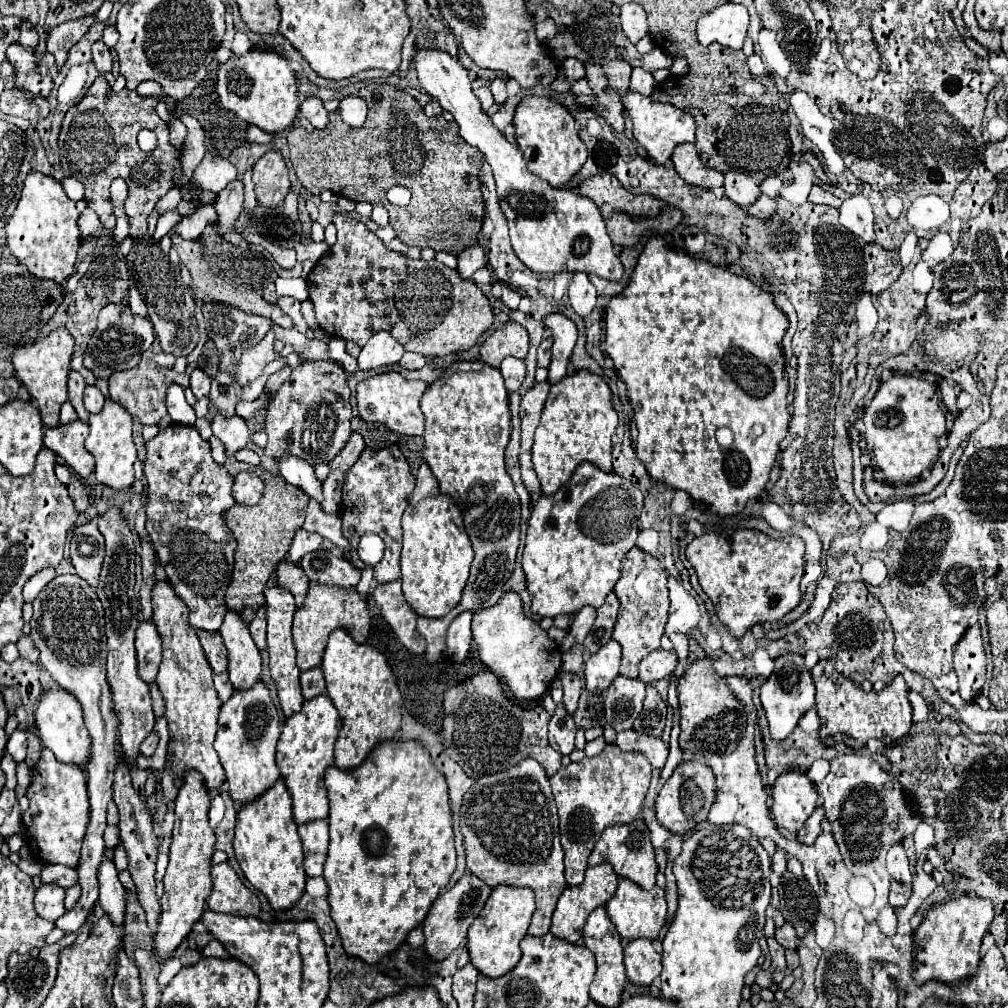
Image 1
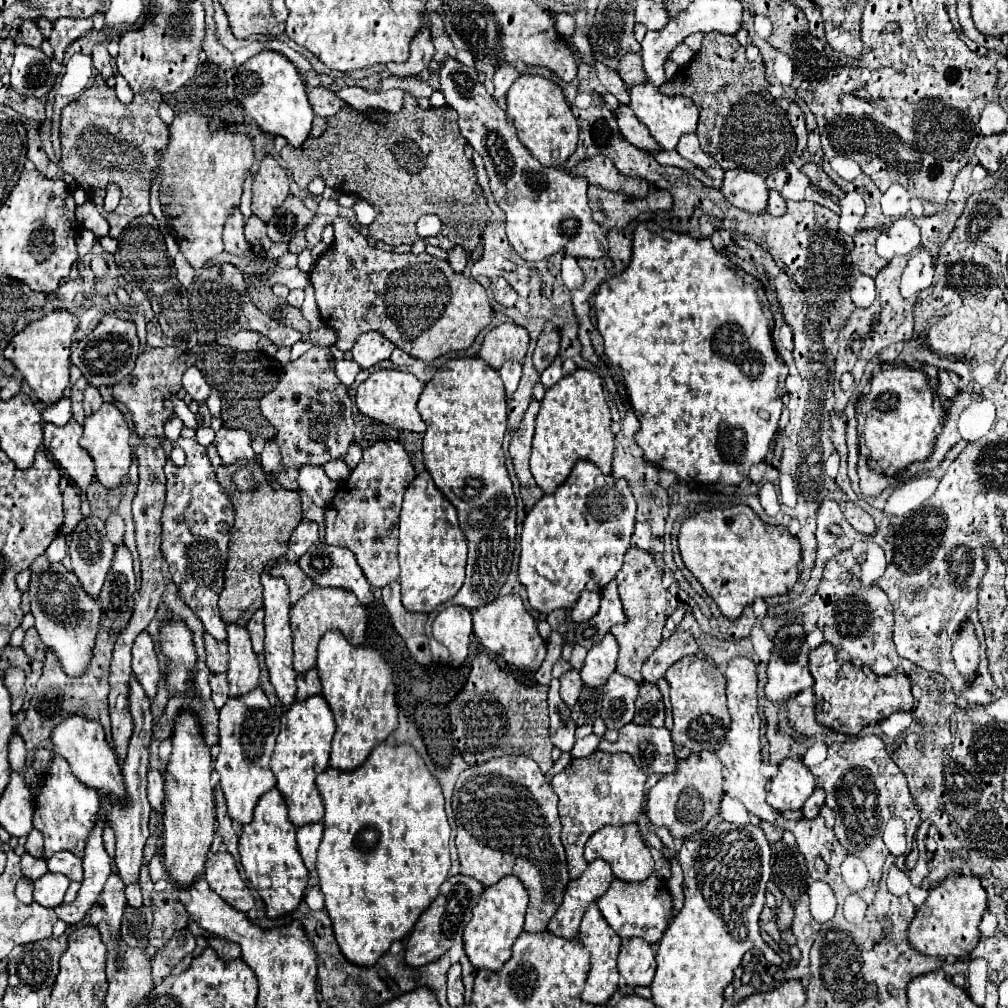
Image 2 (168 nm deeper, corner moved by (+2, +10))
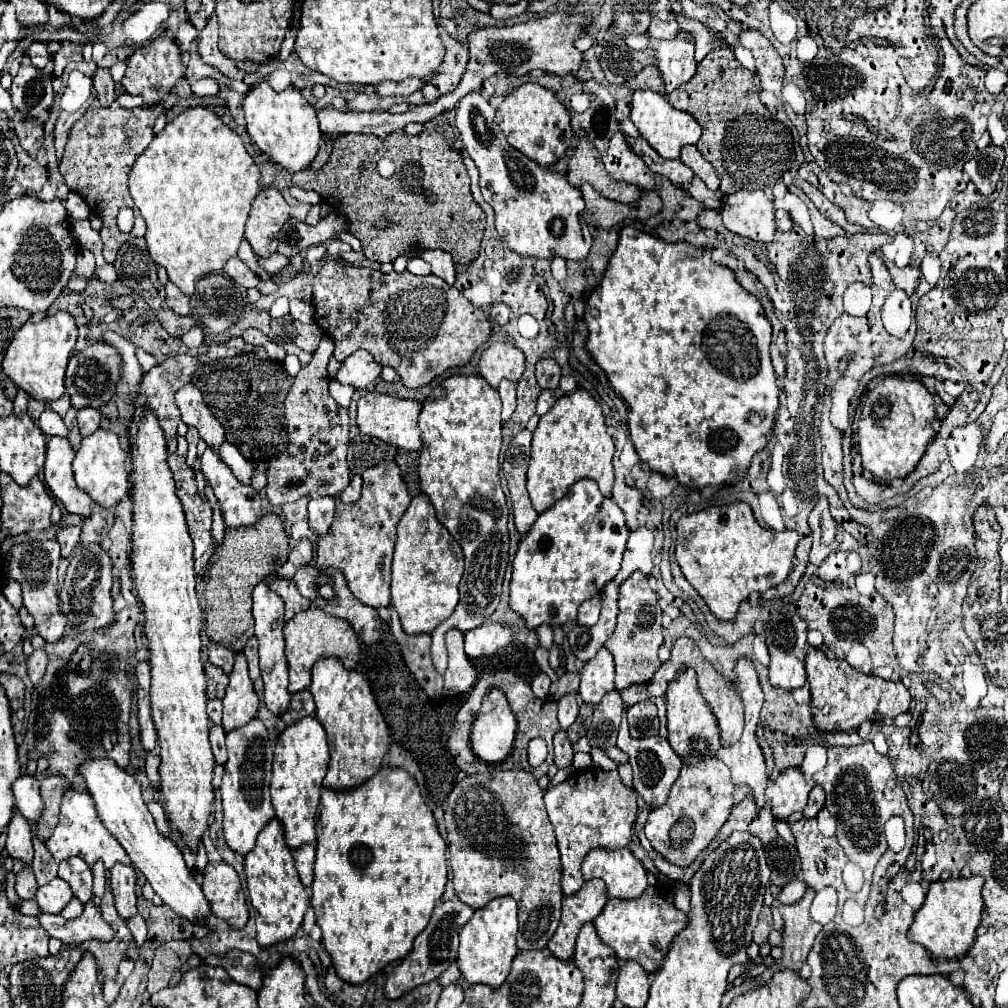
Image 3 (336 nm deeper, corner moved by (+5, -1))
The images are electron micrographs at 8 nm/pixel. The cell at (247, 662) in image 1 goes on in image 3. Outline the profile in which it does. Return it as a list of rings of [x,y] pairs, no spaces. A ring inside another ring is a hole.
[[[237,653],[233,671],[229,675],[227,695],[223,697],[223,729],[225,733],[247,725],[255,719],[259,707],[257,693],[253,691],[253,681],[247,675],[247,661],[243,653]]]

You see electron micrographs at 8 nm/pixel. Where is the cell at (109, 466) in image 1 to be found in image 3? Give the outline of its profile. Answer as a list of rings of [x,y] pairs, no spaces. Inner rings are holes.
[[[99,429],[93,435],[89,435],[89,437],[83,439],[81,449],[77,451],[75,461],[73,461],[73,471],[75,471],[77,487],[81,491],[87,491],[89,497],[97,505],[101,505],[105,509],[117,505],[125,497],[125,493],[129,491],[127,453],[123,451],[123,447],[119,443],[119,437],[115,433],[111,433],[111,431]]]

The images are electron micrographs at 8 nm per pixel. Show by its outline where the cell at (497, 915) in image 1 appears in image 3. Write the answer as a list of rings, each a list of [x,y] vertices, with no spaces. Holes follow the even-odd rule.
[[[497,897],[483,909],[477,909],[469,923],[459,931],[459,971],[467,983],[483,983],[493,989],[501,987],[509,975],[511,961],[519,953],[515,945],[517,937],[517,903],[511,897]]]

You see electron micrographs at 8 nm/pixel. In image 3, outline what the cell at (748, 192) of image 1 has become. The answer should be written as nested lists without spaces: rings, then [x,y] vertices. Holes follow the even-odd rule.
[[[737,191],[725,197],[721,207],[725,227],[741,237],[759,243],[771,243],[775,239],[775,209],[765,191]]]

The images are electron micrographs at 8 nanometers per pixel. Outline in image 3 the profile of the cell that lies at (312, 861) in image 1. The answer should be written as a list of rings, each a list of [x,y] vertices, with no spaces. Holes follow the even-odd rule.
[[[301,845],[293,851],[295,867],[299,871],[299,879],[305,887],[311,887],[313,881],[313,863],[315,863],[315,845]]]

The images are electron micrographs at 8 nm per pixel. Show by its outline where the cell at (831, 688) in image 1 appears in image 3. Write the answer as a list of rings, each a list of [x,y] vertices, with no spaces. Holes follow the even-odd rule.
[[[811,647],[805,657],[805,669],[811,685],[811,713],[819,731],[855,731],[863,721],[889,721],[909,709],[911,695],[903,683],[885,681],[871,673],[865,675],[833,651]]]

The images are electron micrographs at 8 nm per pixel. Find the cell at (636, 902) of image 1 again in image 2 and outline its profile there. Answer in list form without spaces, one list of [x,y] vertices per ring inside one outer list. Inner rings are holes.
[[[654,874],[642,882],[624,882],[616,878],[606,890],[606,894],[598,900],[598,908],[606,918],[606,922],[614,928],[614,932],[620,934],[620,938],[640,936],[650,944],[660,940],[660,936],[664,934],[664,930],[672,920],[670,894],[666,890],[666,884]]]

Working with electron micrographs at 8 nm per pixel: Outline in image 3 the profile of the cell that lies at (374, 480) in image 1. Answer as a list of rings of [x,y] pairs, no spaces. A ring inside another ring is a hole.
[[[381,461],[363,475],[363,495],[357,503],[337,503],[335,521],[329,535],[317,541],[317,567],[333,567],[343,571],[351,593],[369,607],[387,607],[391,603],[391,557],[395,547],[395,529],[409,507],[409,493],[401,481],[399,467]]]

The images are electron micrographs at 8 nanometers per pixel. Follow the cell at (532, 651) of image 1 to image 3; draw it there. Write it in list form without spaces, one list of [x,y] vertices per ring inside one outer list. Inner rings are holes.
[[[491,623],[465,633],[465,655],[471,659],[487,657],[513,641],[513,627]]]

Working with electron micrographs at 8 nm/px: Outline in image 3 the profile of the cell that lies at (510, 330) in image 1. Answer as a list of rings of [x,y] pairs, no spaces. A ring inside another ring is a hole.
[[[493,343],[487,347],[479,361],[479,375],[497,389],[503,379],[517,383],[525,371],[523,353],[511,343]]]

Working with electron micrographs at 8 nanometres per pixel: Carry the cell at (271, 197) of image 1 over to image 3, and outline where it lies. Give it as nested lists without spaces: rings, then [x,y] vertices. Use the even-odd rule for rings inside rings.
[[[275,187],[261,189],[251,205],[245,225],[245,239],[255,255],[269,257],[277,251],[277,235],[289,219],[289,205]]]

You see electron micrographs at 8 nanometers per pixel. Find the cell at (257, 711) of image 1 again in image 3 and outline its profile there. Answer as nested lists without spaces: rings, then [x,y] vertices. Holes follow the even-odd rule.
[[[253,719],[245,727],[227,733],[227,751],[229,751],[229,761],[225,765],[225,775],[221,783],[223,813],[225,813],[223,837],[235,853],[247,855],[255,847],[255,839],[259,831],[275,817],[269,797],[273,741],[269,741],[269,733],[265,725],[259,719]]]

